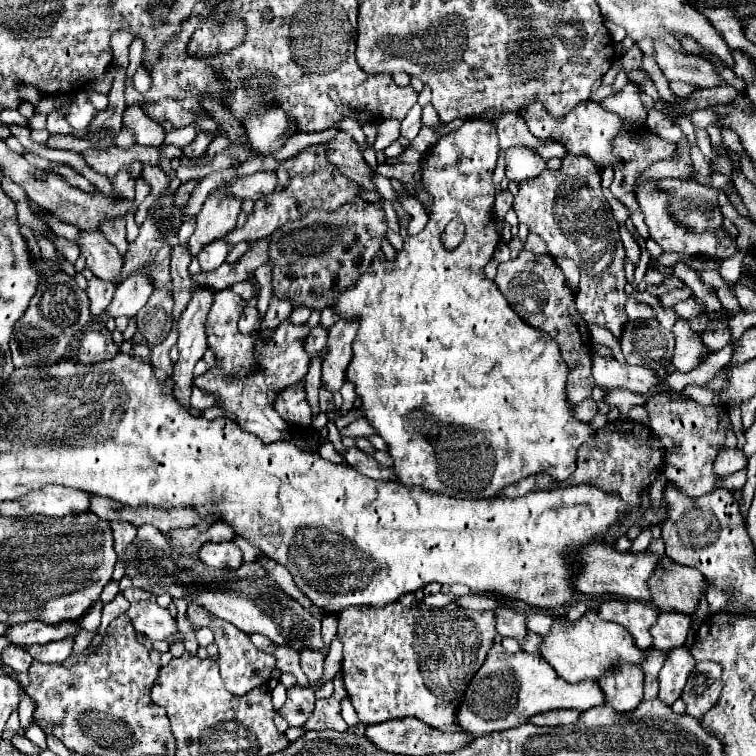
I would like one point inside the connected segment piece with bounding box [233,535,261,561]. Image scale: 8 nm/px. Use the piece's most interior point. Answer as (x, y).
(250, 553)

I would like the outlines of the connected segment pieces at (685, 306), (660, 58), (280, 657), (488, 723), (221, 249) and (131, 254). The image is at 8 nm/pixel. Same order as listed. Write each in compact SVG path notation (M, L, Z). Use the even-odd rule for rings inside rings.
M695 296L673 306L673 309L679 313L679 317L683 317L683 319L693 319L693 317L701 315L703 308L704 303Z
M655 43L655 51L657 51L657 65L661 67L667 79L685 81L701 89L725 85L725 81L719 77L717 67L711 65L707 59L675 53L665 43Z
M277 647L275 657L277 657L277 667L283 673L293 673L297 677L299 685L309 685L305 673L301 671L301 661L299 661L299 653L297 651L293 651L291 647Z
M493 645L487 653L485 663L471 679L461 705L455 713L455 725L473 737L481 737L483 733L505 731L515 725L527 723L533 715L553 711L553 709L577 709L587 711L591 707L603 705L603 691L593 681L567 683L563 681L547 661L539 655L531 655L525 651L507 653L501 645Z
M213 241L211 245L205 245L205 247L197 253L197 259L199 259L199 263L201 263L201 269L203 269L203 271L213 271L213 269L217 269L217 267L225 261L229 249L231 249L231 245L223 243L223 241Z
M175 193L173 195L161 195L157 199L157 203L159 203L157 209L149 209L149 215L147 215L147 219L141 225L141 233L139 233L137 241L133 245L129 245L129 249L127 249L125 265L123 265L123 273L121 273L119 281L125 279L131 271L135 271L135 269L151 263L153 265L151 275L155 279L155 287L165 287L165 289L173 291L173 287L171 287L171 275L169 275L169 263L171 263L171 251L173 251L173 247L165 241L165 237L167 235L175 235L179 231L179 227L183 223L183 217L185 217L185 213L183 213L185 207L175 209Z

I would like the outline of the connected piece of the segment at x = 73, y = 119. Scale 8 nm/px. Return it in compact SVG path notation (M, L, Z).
M79 91L75 103L67 109L65 119L67 119L67 123L69 123L73 129L81 131L81 129L85 129L85 127L91 123L91 119L95 117L95 113L97 113L97 111L95 111L95 107L89 103L87 95L85 95L83 91Z

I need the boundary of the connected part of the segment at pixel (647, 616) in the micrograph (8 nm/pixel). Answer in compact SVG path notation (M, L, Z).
M609 599L599 605L597 615L605 621L621 623L635 637L635 645L639 649L651 647L649 627L657 621L657 613L647 603L631 599Z

